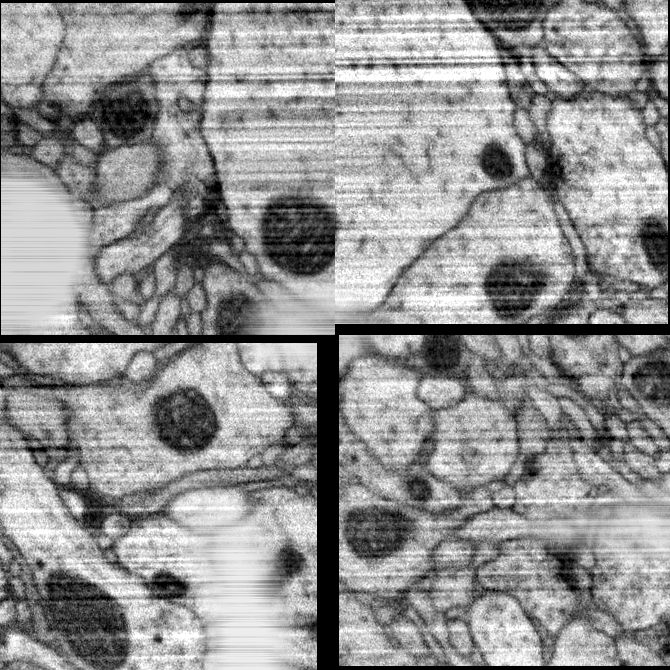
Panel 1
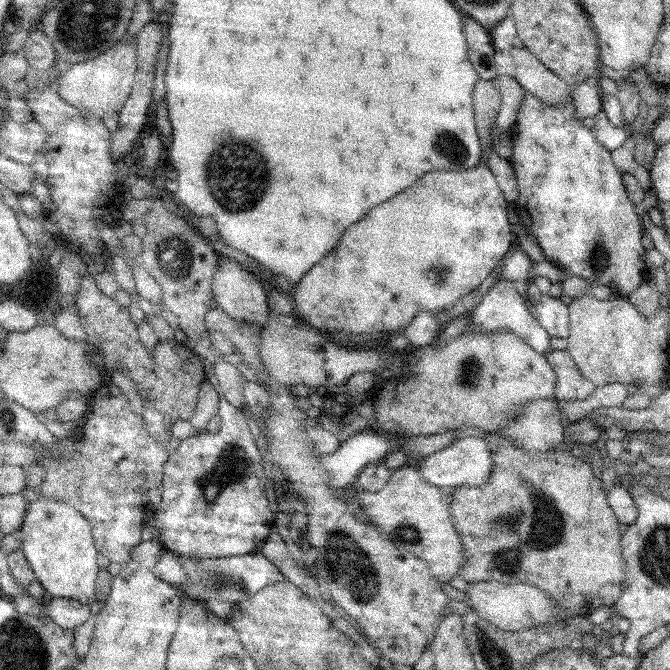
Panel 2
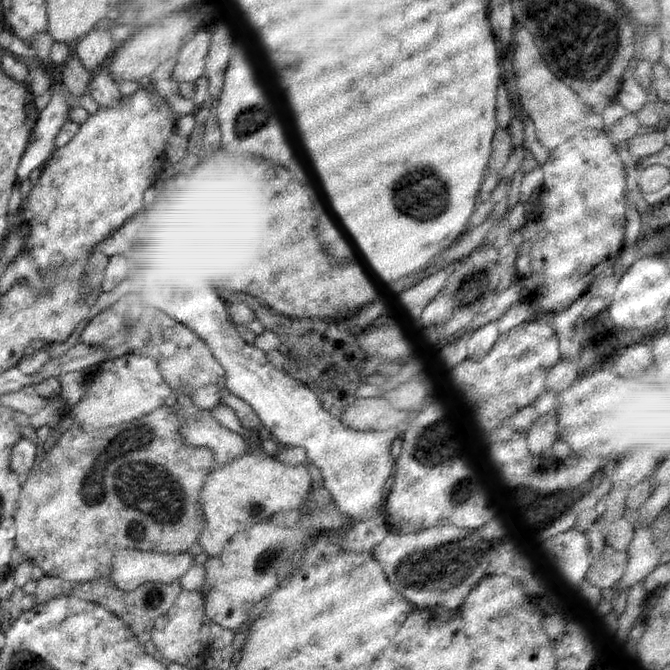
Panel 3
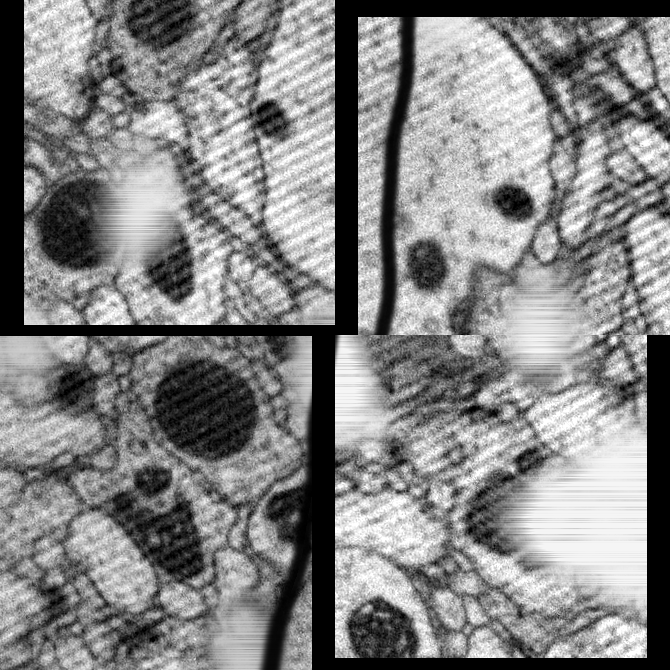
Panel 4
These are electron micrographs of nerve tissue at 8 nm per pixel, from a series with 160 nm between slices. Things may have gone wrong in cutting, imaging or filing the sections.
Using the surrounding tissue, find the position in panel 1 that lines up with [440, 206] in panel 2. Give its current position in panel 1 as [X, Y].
[501, 236]

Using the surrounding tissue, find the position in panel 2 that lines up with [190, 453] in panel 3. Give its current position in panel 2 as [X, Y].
[459, 485]

